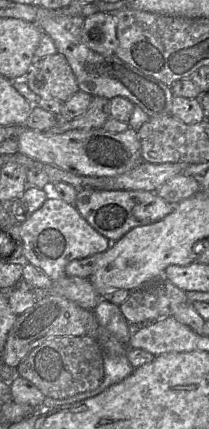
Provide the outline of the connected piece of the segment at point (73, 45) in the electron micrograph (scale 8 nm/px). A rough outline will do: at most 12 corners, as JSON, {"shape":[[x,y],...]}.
{"shape":[[85,17],[34,22],[64,55],[79,91],[170,115],[170,86],[81,40]]}

